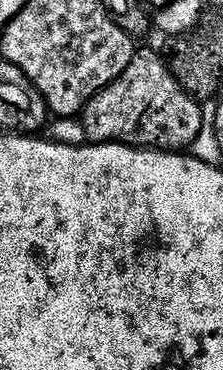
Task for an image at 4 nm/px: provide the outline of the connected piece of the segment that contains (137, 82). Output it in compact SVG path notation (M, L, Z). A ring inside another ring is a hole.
M135 52L117 81L97 93L84 110L86 133L94 143L117 143L140 149L186 151L202 133L202 109L158 53Z

